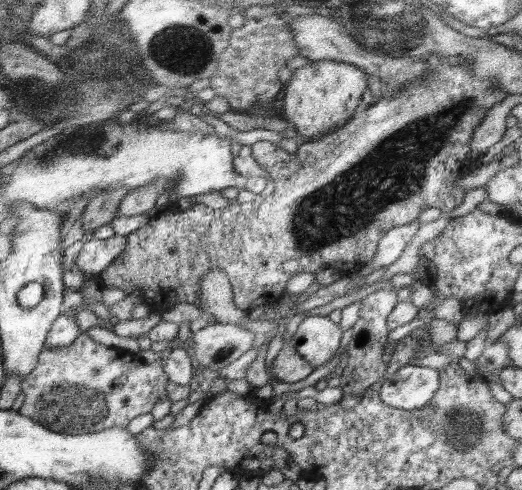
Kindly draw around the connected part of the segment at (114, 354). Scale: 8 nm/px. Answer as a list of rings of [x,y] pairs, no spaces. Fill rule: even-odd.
[[[82,332],[69,346],[40,352],[36,368],[22,378],[25,400],[18,413],[58,433],[125,428],[133,418],[151,412],[156,402],[167,397],[167,381],[161,358],[148,364],[133,352],[97,343]]]

